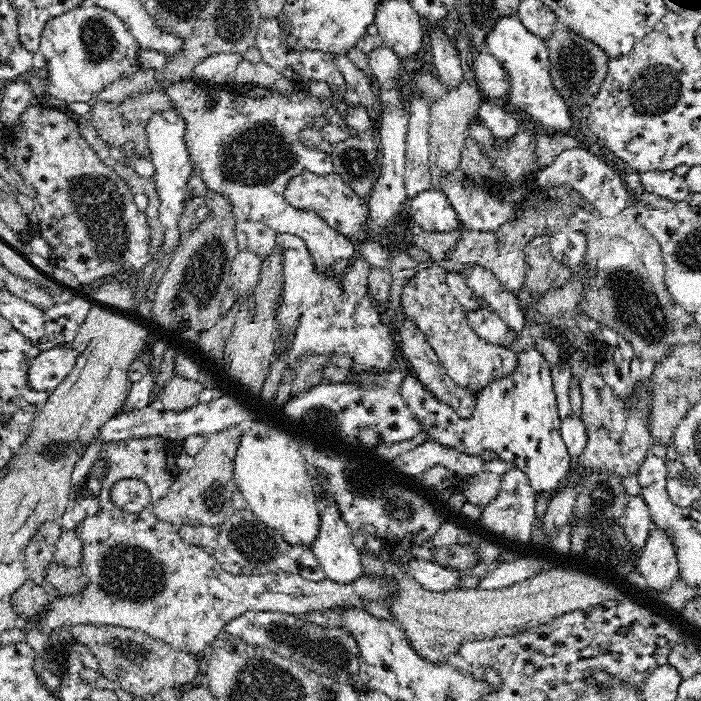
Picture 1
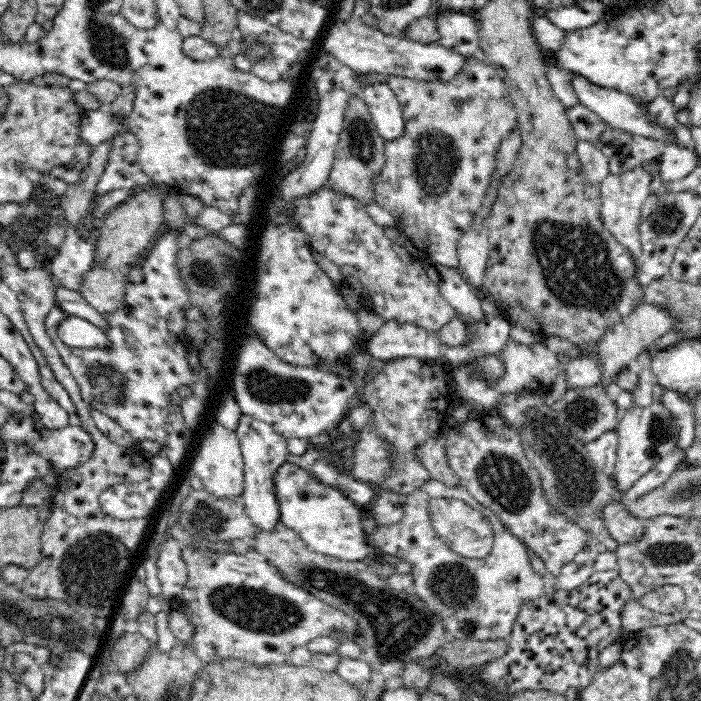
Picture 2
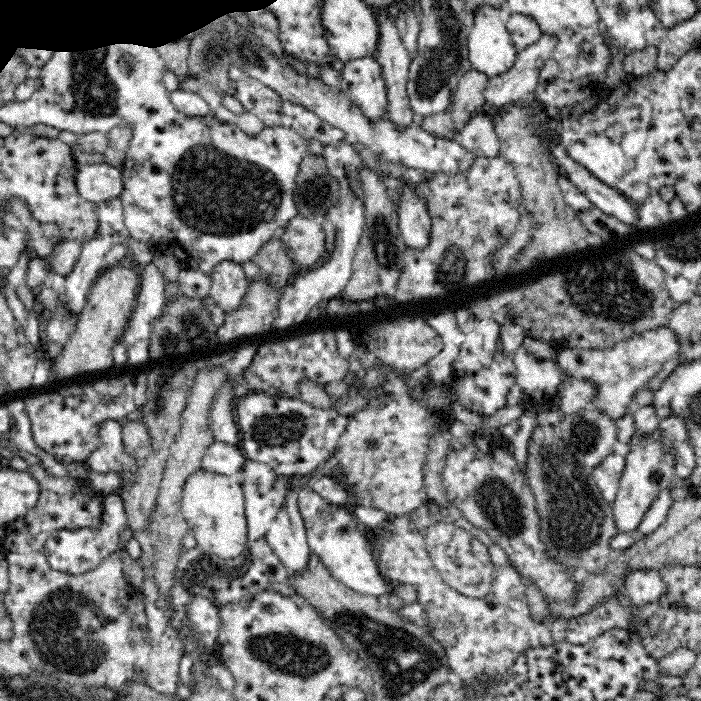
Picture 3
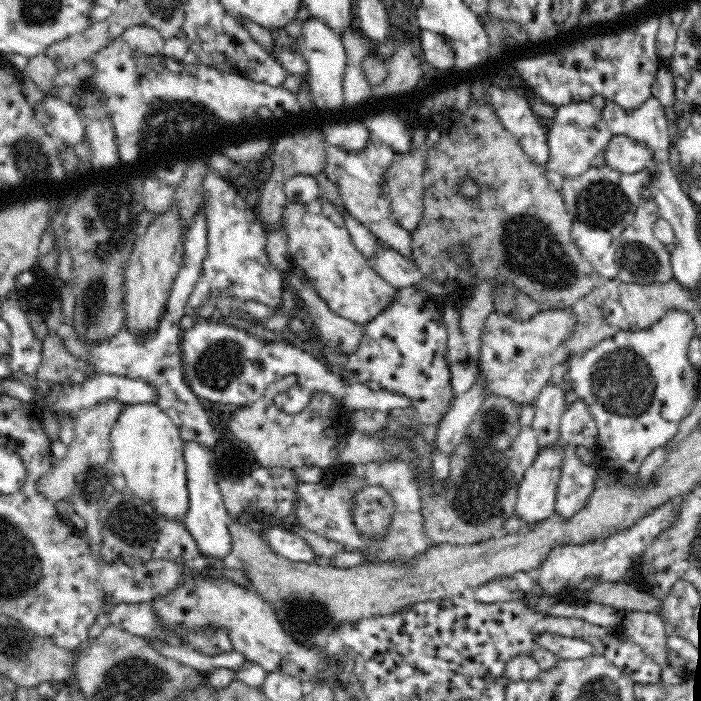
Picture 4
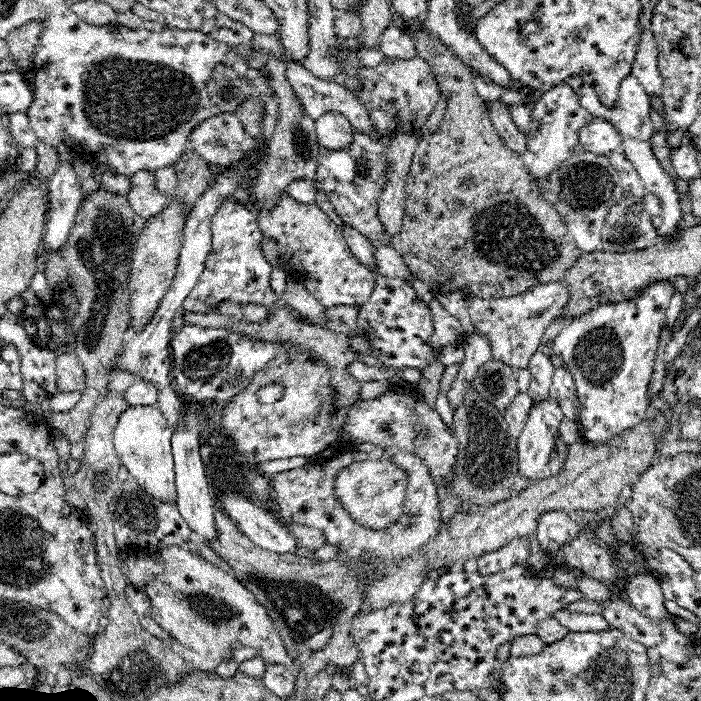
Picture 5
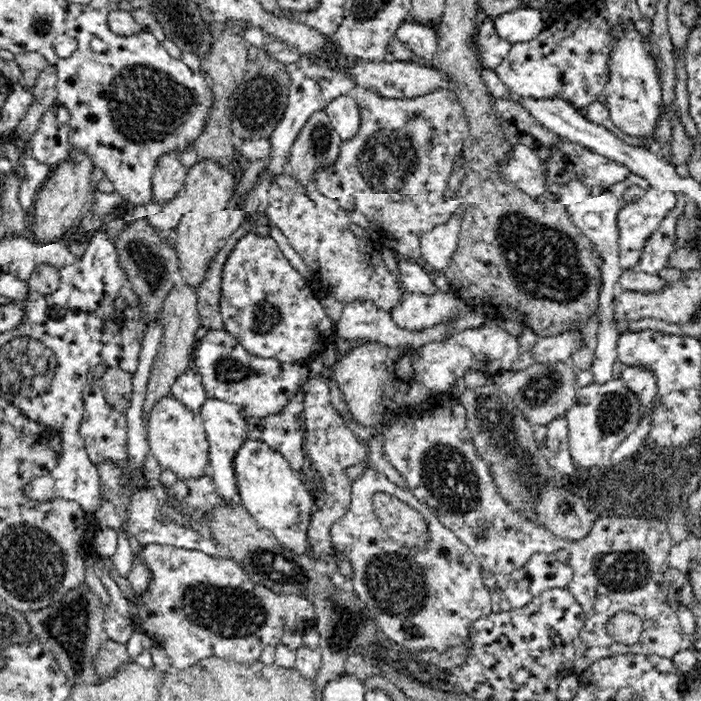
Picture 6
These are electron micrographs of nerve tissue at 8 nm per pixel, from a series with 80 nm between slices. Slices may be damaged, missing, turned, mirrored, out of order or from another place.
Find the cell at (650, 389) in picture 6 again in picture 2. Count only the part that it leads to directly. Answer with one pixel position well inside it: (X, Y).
(678, 406)

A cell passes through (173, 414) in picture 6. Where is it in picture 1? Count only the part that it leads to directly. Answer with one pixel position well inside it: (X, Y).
(271, 473)

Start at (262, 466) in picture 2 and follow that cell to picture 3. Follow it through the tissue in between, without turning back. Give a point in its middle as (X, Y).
(265, 493)

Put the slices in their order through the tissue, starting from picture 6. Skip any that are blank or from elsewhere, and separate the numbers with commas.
6, 2, 3, 5, 4, 1

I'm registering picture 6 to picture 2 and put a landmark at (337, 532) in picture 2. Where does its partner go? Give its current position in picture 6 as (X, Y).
(295, 521)

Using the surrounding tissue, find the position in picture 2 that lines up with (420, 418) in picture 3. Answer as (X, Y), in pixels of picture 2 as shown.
(420, 402)

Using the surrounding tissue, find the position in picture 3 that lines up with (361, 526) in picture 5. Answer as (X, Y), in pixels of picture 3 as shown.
(454, 586)

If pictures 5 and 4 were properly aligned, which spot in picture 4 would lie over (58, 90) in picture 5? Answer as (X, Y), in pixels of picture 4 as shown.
(103, 119)

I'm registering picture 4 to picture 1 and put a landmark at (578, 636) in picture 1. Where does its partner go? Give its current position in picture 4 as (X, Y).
(424, 625)

